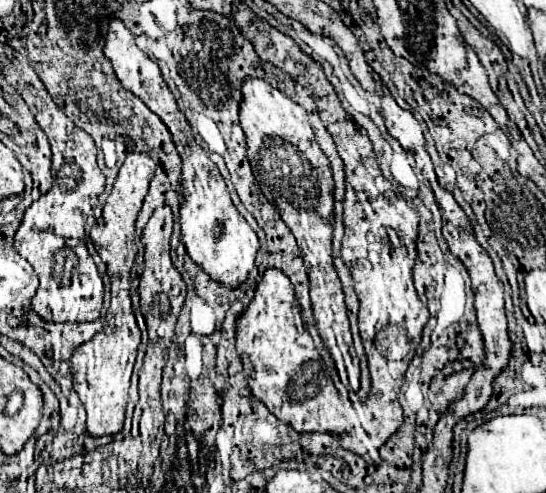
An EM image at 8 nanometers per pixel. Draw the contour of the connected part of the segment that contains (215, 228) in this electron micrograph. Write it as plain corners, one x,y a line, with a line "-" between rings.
111,19
109,23
109,33
105,39
105,57
111,61
121,85
133,95
137,95
167,125
173,143
179,151
183,163
181,187
177,191
181,205
181,235
183,235
181,239
189,257
197,265
201,265
203,271
211,275
211,279
227,287
239,287
253,269
255,255
259,249
257,233
249,227
249,223
239,215
239,211
231,203
229,191
225,187
225,181
217,165
211,163
209,155
195,141
185,115
179,111
173,93
169,91
167,83
161,77
159,65
151,61
135,45
131,31
123,25
121,19

